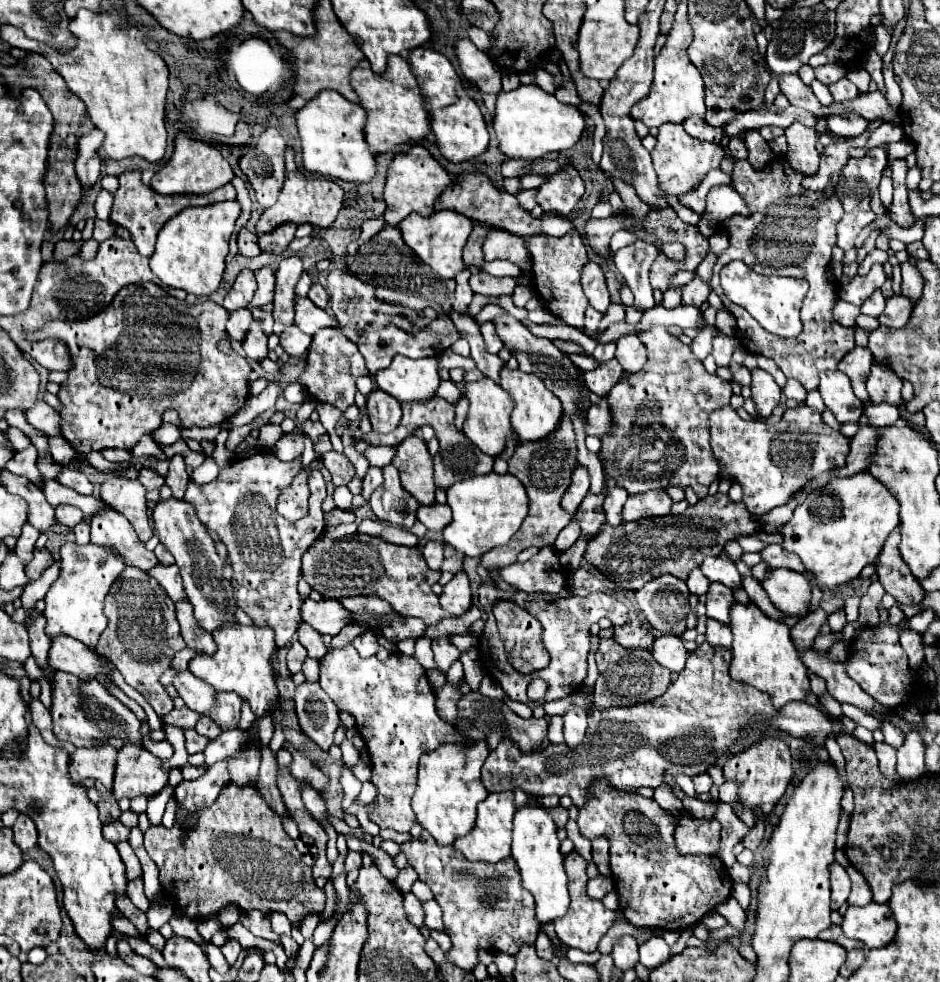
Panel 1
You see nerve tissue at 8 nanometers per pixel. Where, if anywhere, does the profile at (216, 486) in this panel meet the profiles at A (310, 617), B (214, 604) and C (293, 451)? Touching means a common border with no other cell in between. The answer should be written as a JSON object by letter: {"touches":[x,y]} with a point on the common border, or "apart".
{"A":{"touches":[300,610]},"B":{"touches":[196,513]},"C":{"touches":[280,459]}}

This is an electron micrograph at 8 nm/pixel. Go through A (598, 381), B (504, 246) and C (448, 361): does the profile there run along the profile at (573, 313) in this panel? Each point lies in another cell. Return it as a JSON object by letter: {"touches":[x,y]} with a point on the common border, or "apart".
{"A":"apart","B":{"touches":[529,254]},"C":"apart"}

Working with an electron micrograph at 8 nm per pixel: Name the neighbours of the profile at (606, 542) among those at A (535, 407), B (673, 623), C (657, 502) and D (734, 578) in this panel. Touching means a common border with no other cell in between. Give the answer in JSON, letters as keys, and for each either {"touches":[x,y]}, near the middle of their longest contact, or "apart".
{"A":"apart","B":{"touches":[661,575]},"C":{"touches":[645,518]},"D":{"touches":[708,556]}}

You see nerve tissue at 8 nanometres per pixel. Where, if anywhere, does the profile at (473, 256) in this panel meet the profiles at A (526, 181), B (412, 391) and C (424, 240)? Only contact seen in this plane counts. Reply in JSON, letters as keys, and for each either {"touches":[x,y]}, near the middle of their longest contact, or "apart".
{"A":"apart","B":"apart","C":{"touches":[464,247]}}

